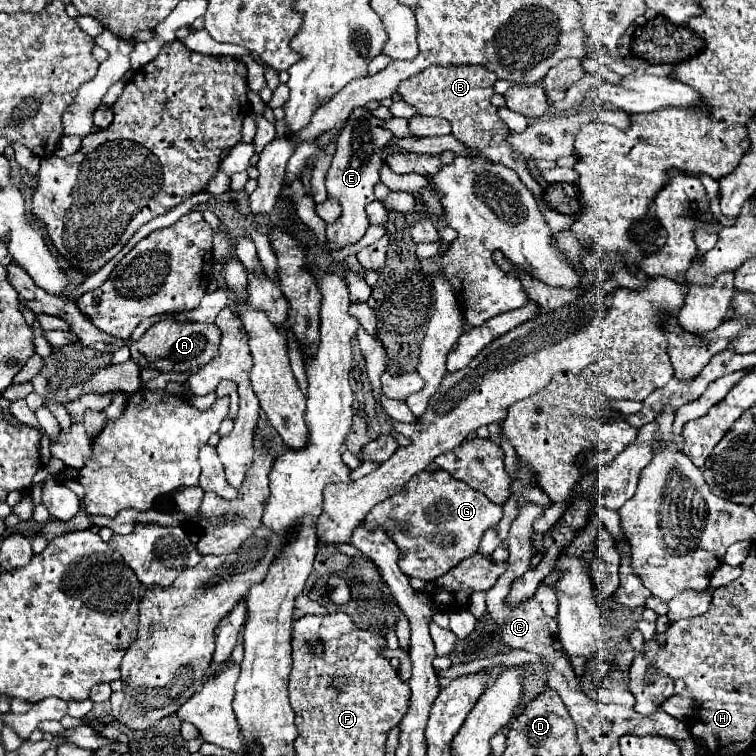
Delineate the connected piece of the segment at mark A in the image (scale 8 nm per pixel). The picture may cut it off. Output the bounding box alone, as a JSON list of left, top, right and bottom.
[130,319,220,373]

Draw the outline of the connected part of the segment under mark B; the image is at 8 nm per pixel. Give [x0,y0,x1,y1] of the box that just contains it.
[398,65,574,235]

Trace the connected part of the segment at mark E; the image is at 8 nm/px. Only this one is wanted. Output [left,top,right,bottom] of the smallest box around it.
[326,107,392,251]

